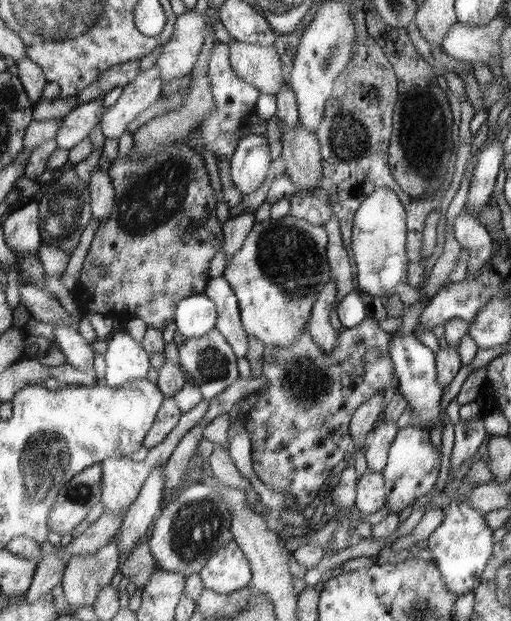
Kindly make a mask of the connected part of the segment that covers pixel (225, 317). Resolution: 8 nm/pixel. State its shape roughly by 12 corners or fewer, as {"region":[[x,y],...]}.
{"region":[[223,276],[204,294],[216,302],[216,330],[237,358],[246,357],[248,333],[238,299]]}

